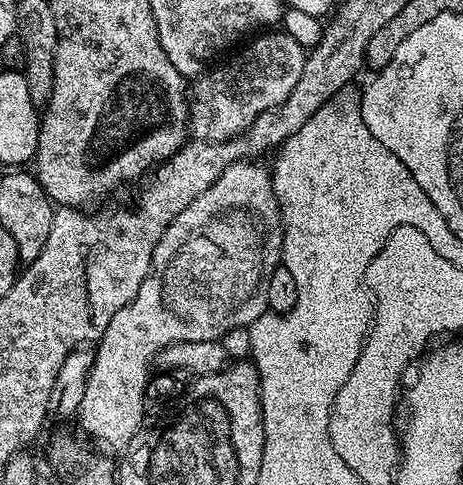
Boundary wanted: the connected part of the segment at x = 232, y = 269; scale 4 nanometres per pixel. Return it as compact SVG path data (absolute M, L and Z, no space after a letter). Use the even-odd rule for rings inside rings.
M238 161L223 169L211 187L199 193L199 197L167 225L167 233L163 233L159 245L155 245L143 285L139 285L132 301L111 317L111 325L107 325L101 338L96 340L87 389L83 389L83 401L76 414L82 429L109 447L128 447L146 418L145 388L149 386L151 364L157 354L172 343L220 341L229 330L248 328L260 315L266 314L271 273L283 263L284 236L270 168L264 167L261 161Z

